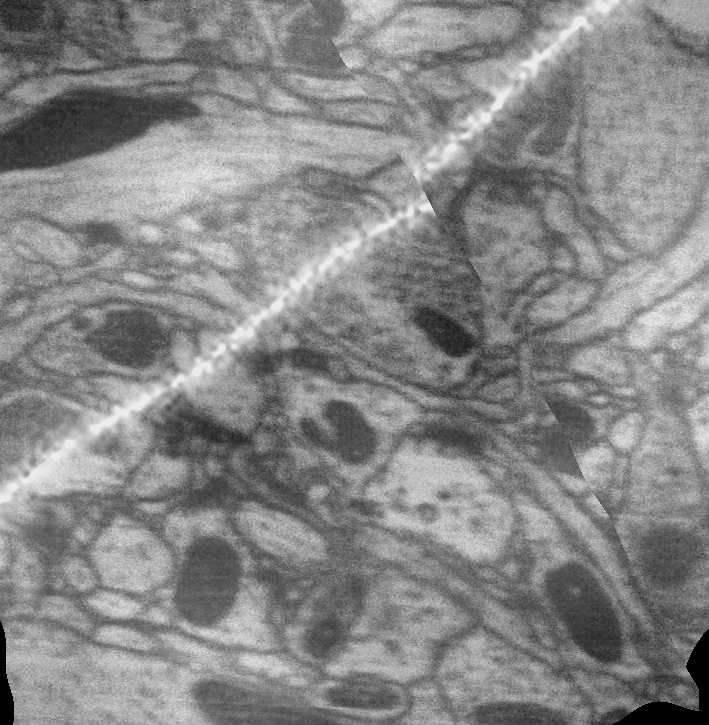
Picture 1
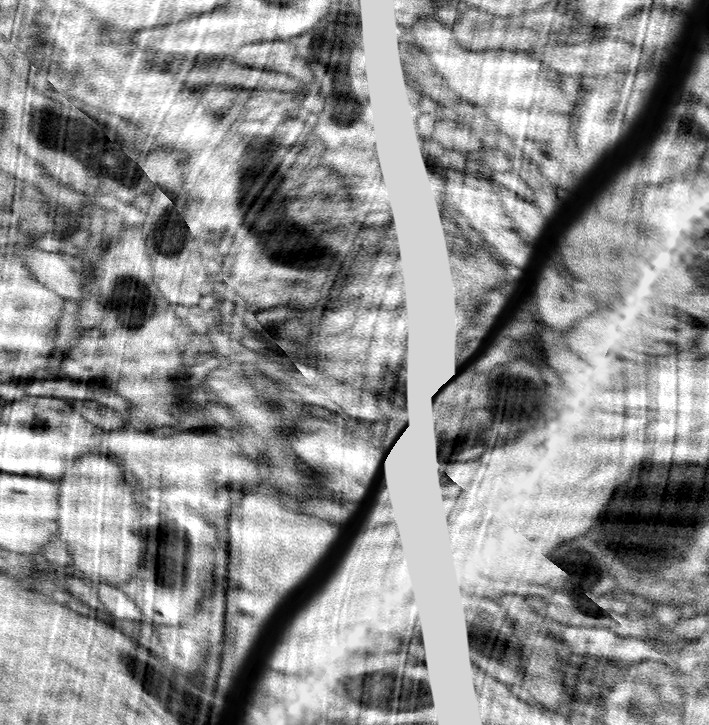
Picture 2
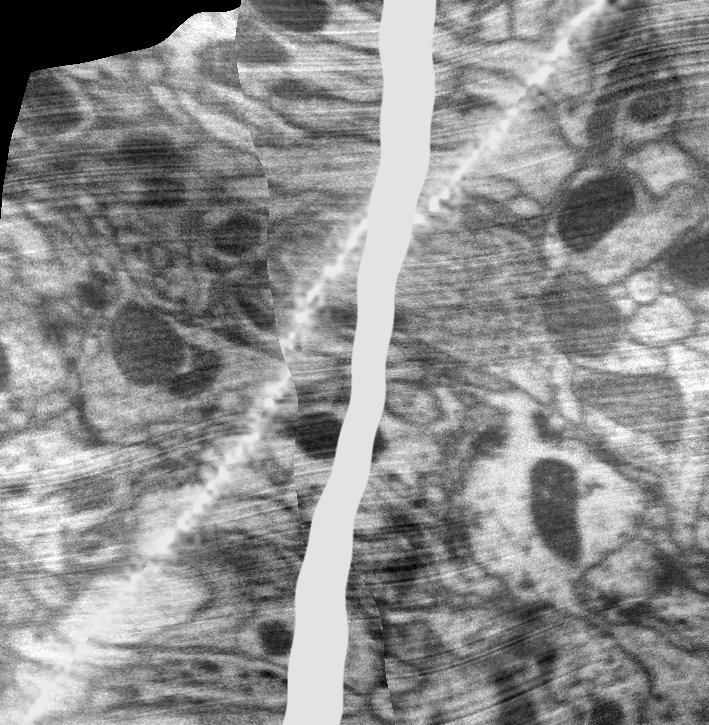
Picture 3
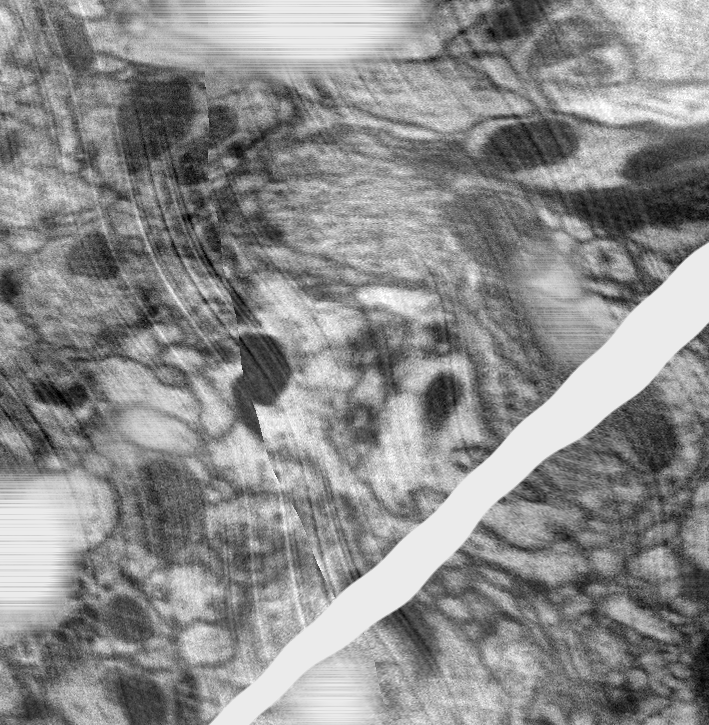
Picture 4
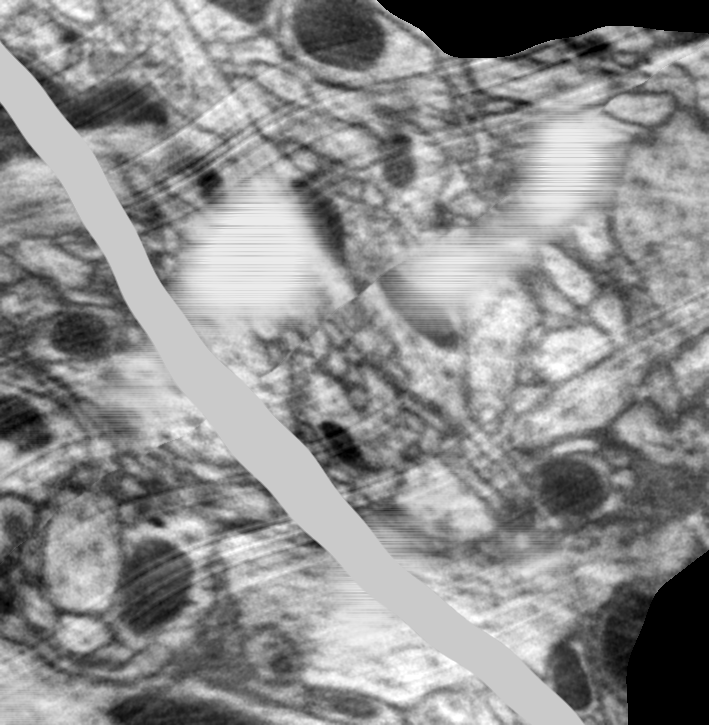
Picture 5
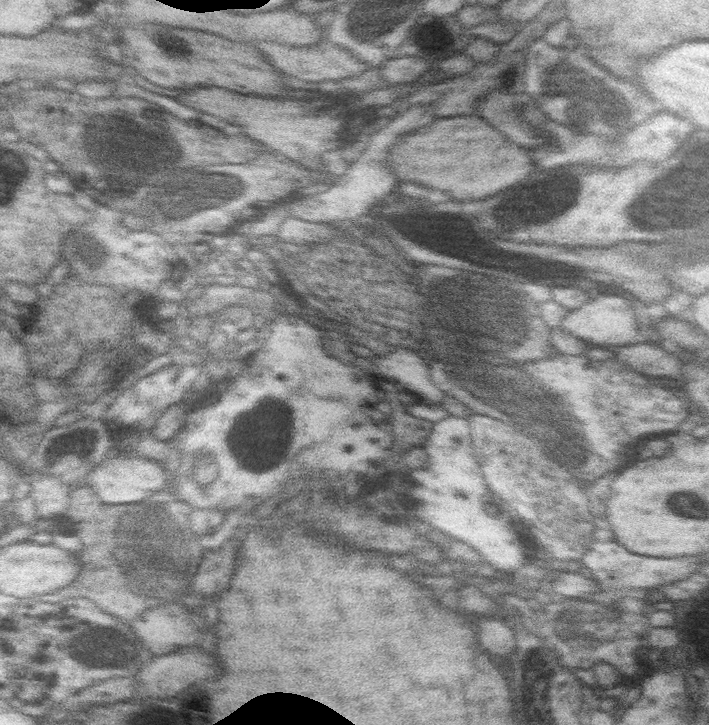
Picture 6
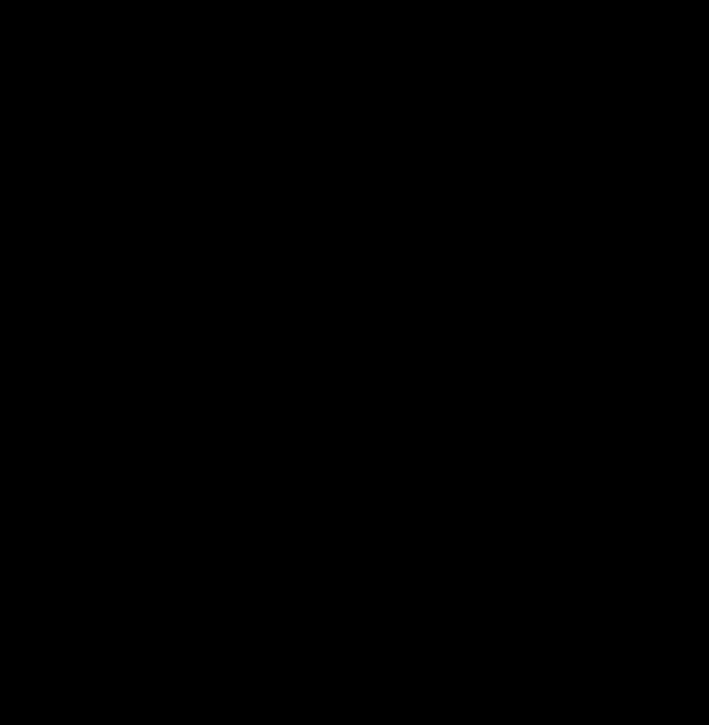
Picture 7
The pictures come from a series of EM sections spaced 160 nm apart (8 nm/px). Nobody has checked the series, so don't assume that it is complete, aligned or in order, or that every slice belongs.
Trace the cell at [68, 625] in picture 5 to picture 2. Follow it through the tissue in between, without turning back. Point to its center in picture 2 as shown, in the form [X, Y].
[116, 602]

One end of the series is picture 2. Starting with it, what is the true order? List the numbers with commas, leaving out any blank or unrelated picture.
2, 5, 1, 3, 4, 6

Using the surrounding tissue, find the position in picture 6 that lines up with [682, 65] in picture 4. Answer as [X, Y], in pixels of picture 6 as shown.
[656, 102]

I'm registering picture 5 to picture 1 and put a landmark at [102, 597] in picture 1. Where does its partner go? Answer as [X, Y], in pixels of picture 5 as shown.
[47, 621]

